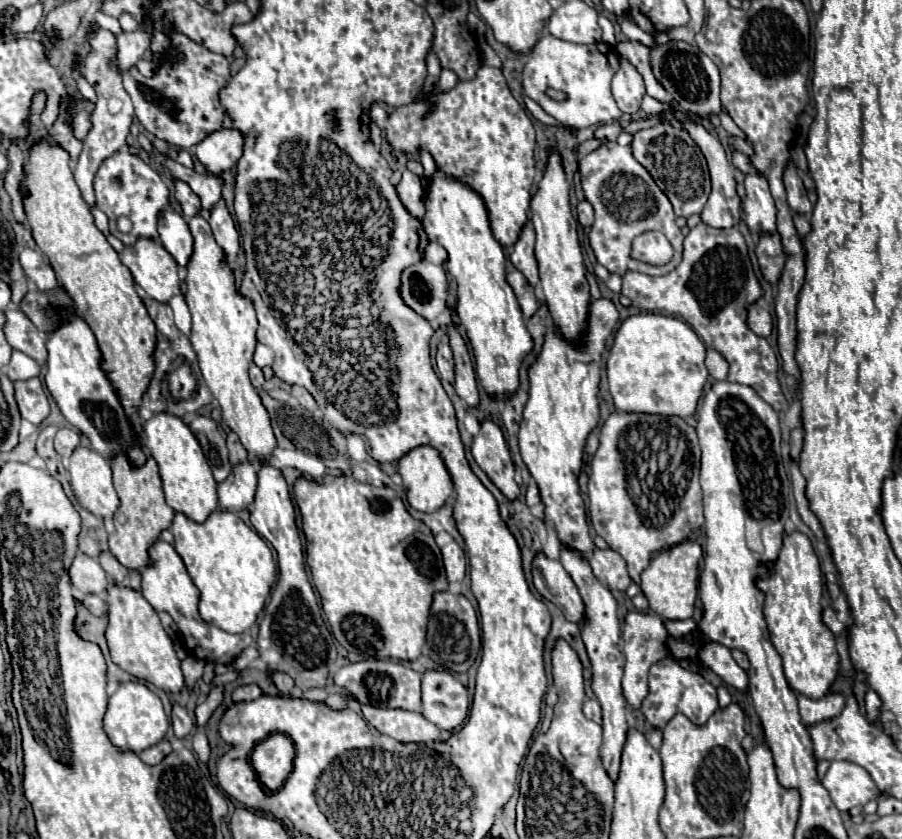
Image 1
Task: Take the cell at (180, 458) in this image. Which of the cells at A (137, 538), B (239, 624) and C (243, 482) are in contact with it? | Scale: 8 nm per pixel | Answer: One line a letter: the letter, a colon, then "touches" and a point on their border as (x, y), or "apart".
A: touches (161, 483)
B: touches (195, 520)
C: touches (217, 495)

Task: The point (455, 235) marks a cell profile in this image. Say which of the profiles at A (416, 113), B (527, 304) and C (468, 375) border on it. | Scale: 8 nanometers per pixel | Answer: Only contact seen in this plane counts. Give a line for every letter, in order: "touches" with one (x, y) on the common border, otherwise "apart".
A: touches (481, 197)
B: touches (515, 295)
C: touches (475, 370)

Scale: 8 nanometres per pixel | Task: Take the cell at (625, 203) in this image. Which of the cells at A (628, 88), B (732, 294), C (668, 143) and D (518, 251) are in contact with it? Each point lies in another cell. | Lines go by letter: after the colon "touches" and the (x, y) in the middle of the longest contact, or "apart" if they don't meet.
A: apart
B: touches (663, 274)
C: touches (653, 179)
D: apart

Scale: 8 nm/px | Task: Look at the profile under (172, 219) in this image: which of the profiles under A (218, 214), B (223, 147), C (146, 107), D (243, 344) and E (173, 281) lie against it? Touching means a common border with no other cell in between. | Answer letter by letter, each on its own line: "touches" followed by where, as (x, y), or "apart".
A: apart
B: apart
C: apart
D: touches (192, 238)
E: touches (168, 252)

